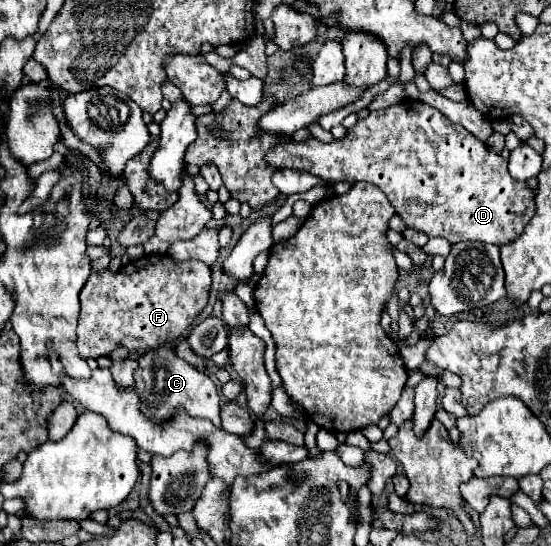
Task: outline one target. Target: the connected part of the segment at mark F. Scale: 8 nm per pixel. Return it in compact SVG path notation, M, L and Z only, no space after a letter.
M146 255L134 263L138 273L126 275L128 269L112 273L108 269L90 273L80 291L80 323L78 351L80 357L110 355L116 347L126 347L130 353L154 349L162 343L182 339L196 317L208 305L212 271L198 259L176 261L170 255Z

